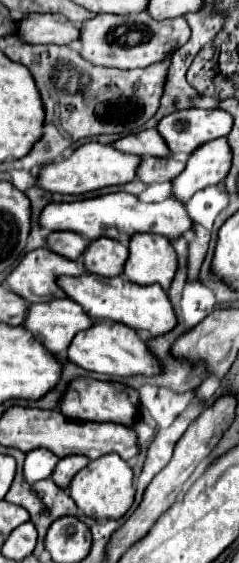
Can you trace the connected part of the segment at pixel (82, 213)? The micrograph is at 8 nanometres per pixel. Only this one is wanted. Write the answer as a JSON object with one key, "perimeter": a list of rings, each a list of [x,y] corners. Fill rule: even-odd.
{"perimeter":[[[109,193],[73,203],[47,205],[47,209],[43,209],[41,227],[49,231],[73,231],[89,241],[109,237],[127,245],[131,237],[137,233],[155,233],[175,241],[183,237],[187,231],[193,231],[193,219],[187,215],[185,203],[177,199],[167,199],[161,203],[143,203],[139,201],[139,197],[131,193]]]}

